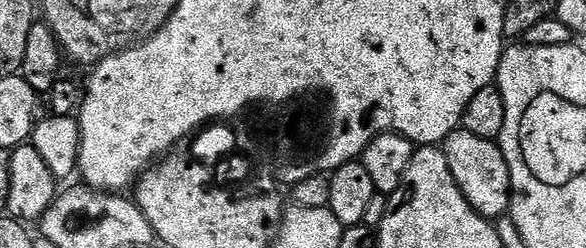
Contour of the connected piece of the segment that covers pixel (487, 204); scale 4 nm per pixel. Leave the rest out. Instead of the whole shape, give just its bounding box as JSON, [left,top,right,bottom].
[443,131,515,219]

